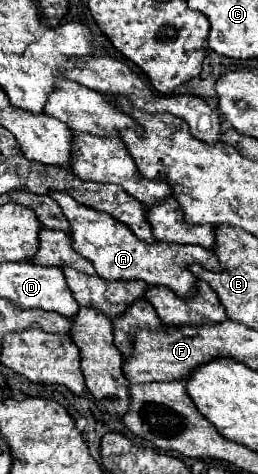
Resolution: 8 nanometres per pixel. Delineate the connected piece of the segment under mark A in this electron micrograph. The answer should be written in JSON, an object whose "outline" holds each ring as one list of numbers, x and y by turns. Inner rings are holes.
{"outline":[[63,192,51,194,55,198,65,214,65,218,71,222,71,238,73,248,93,262,97,274,103,280,117,280,117,282,129,282,129,280,143,280,149,286,167,286,181,298,193,298,195,296,195,282,199,282,191,272,189,264,201,264,207,270,221,270,221,264,213,250,203,250,201,246,181,246,181,244,167,244,167,242,153,242,145,244,127,230,119,220,111,218,109,214,103,214,99,210,91,210,89,206,83,206,75,202,71,196]]}

